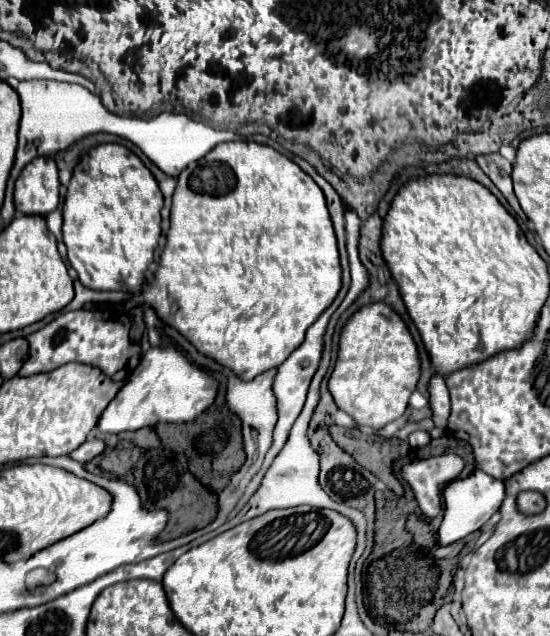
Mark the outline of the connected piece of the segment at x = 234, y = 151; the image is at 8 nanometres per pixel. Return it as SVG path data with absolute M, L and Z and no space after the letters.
M223 142L217 144L207 156L203 156L197 162L191 162L187 170L179 176L175 194L173 194L173 206L171 206L171 228L169 228L169 240L161 254L161 264L157 270L157 276L149 288L143 290L143 296L135 296L127 302L127 308L131 304L141 302L143 306L153 306L159 314L159 318L173 328L177 328L199 352L205 356L211 356L219 364L231 368L241 380L253 380L255 376L263 374L269 368L277 368L283 364L293 350L297 350L305 338L307 328L333 304L341 290L341 264L339 264L339 252L337 252L337 236L333 230L333 222L327 210L327 202L323 196L323 190L315 184L315 180L305 174L295 162L279 154L267 144L257 142Z

